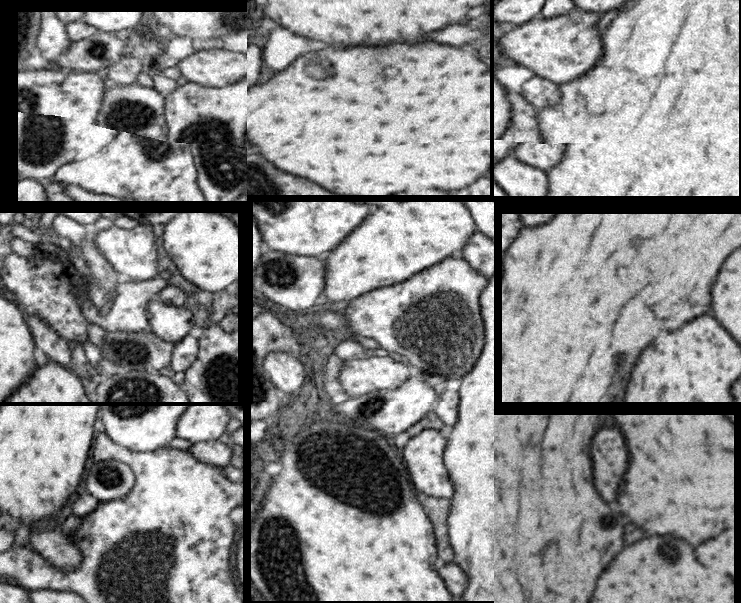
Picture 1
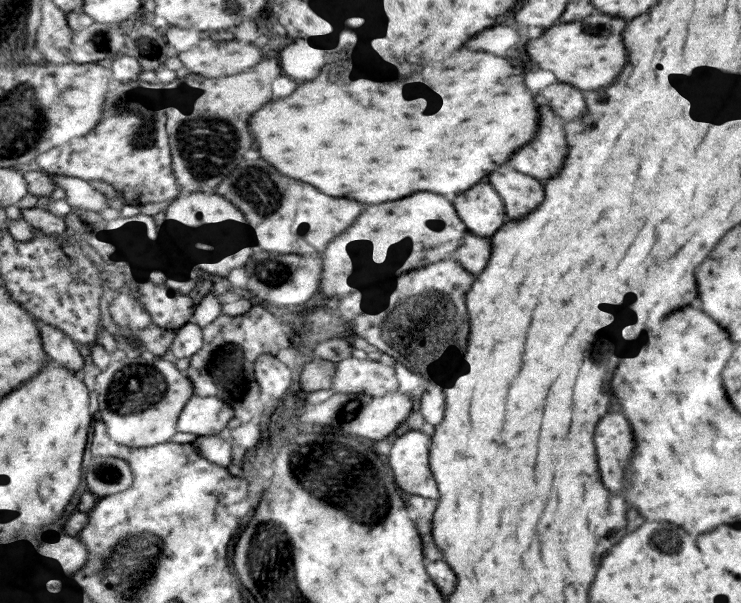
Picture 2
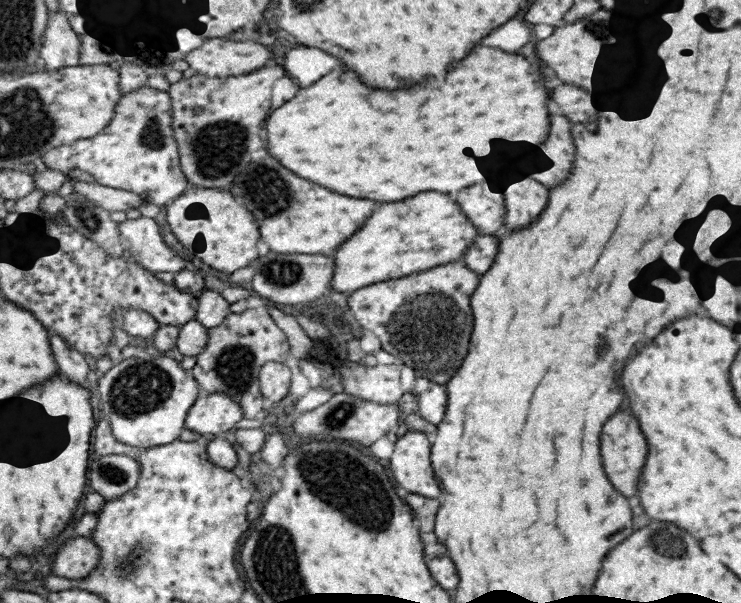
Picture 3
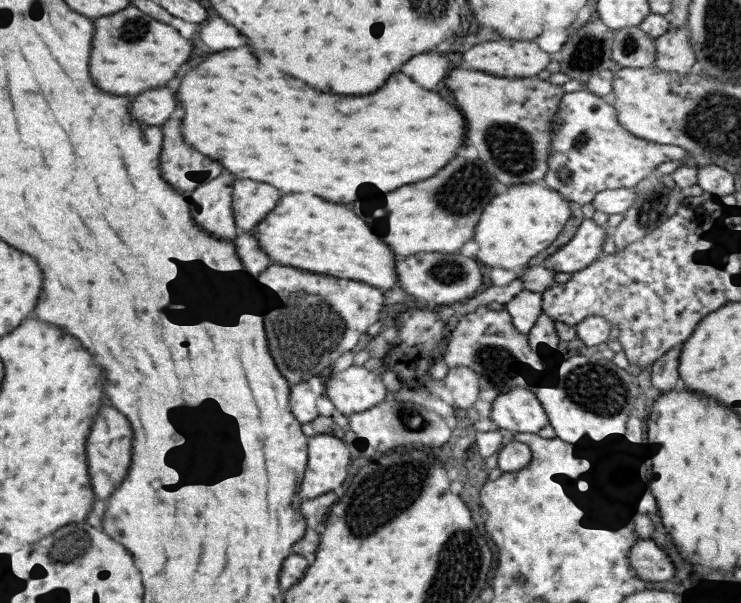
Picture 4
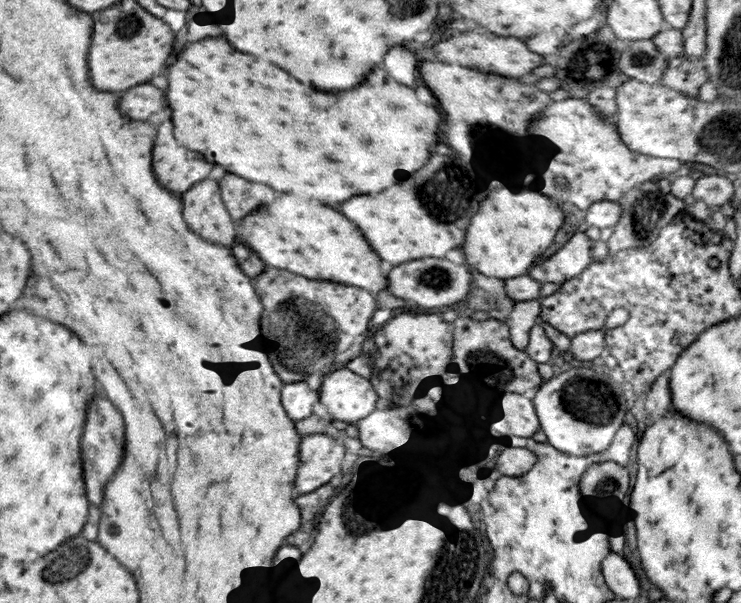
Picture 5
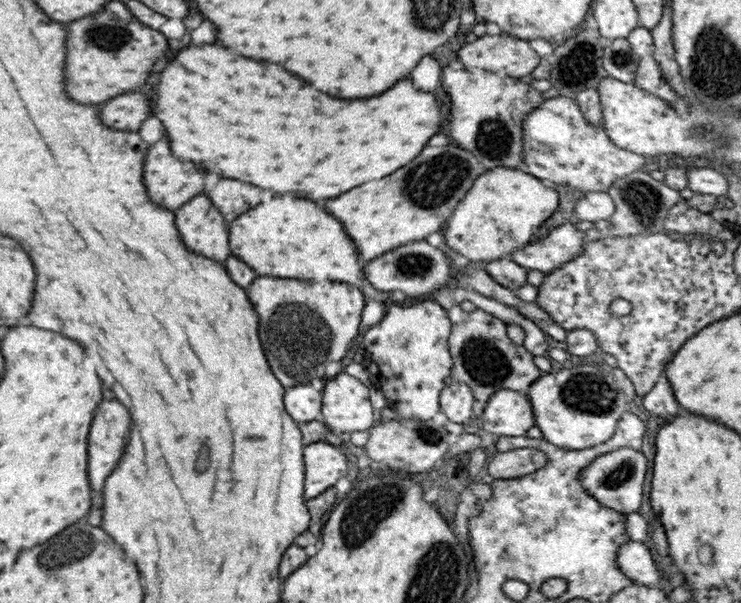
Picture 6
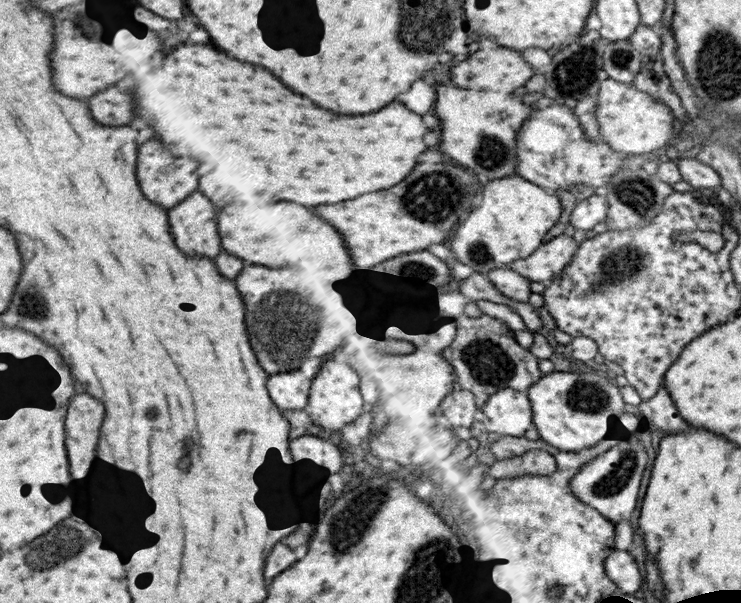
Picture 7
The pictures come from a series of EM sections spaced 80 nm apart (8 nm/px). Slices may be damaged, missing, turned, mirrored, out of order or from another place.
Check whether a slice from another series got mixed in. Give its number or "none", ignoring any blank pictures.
none

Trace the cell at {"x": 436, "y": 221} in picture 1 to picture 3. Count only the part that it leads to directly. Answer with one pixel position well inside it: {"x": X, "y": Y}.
{"x": 406, "y": 238}

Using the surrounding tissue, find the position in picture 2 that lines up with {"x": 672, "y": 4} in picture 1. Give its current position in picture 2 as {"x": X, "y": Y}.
{"x": 686, "y": 10}

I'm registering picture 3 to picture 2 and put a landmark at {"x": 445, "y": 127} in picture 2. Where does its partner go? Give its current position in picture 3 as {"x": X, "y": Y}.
{"x": 445, "y": 127}

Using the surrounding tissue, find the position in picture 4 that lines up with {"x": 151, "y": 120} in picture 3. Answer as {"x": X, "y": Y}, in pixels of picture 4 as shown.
{"x": 589, "y": 120}

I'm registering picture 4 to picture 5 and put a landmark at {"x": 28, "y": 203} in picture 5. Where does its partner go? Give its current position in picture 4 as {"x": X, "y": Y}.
{"x": 34, "y": 214}

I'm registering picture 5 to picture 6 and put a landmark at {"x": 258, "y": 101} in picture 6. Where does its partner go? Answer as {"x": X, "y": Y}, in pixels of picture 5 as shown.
{"x": 243, "y": 92}

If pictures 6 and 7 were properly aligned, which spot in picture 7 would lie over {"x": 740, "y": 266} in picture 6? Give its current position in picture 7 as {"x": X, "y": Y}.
{"x": 739, "y": 266}

